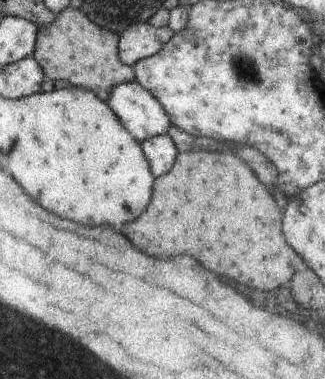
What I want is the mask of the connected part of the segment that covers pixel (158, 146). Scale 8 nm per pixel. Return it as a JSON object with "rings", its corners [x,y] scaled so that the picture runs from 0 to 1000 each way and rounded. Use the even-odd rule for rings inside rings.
{"rings":[[[511,351],[443,369],[434,375],[434,391],[477,470],[517,456],[517,446],[529,446],[548,409],[538,377]]]}

